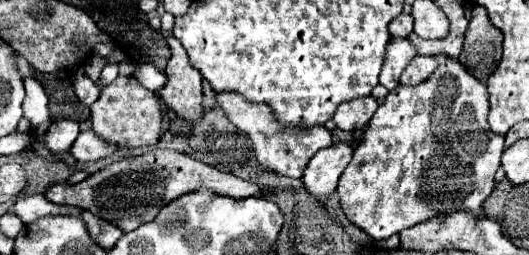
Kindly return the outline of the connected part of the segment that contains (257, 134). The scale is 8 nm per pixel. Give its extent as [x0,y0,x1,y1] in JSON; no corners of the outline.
[215,93,333,179]

